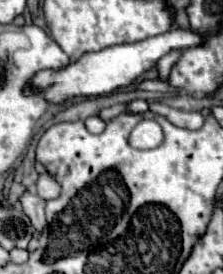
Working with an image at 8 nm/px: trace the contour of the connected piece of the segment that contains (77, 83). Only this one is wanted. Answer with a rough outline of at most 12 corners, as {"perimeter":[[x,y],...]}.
{"perimeter":[[173,25],[163,35],[85,53],[33,85],[49,103],[109,95],[171,49],[203,39]]}

